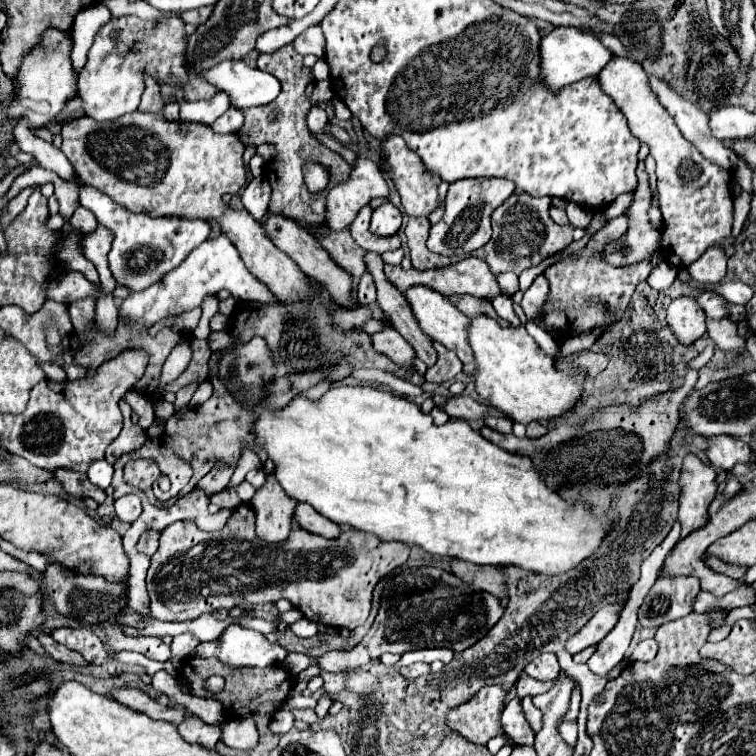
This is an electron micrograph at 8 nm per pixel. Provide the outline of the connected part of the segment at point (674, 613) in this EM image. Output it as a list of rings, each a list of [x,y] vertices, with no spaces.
[[[697,577],[657,579],[639,607],[639,623],[645,627],[659,627],[691,613],[699,589]]]

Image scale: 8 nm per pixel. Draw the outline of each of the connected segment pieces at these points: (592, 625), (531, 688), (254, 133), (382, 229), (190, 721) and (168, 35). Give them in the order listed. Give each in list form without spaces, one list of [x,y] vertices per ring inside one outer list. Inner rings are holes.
[[[613,603],[613,605],[607,605],[603,609],[599,609],[591,621],[583,627],[583,631],[579,631],[577,635],[573,635],[569,641],[567,641],[567,651],[571,655],[599,643],[619,621],[621,617],[621,609],[625,607],[625,603]]]
[[[521,673],[519,675],[519,679],[515,681],[515,697],[519,699],[519,697],[525,697],[525,695],[539,695],[539,693],[545,693],[545,691],[549,691],[551,687],[553,687],[553,683],[555,681],[535,681],[535,679],[531,679],[529,675],[525,675],[525,673]]]
[[[285,45],[273,53],[261,53],[257,59],[257,67],[261,71],[275,75],[281,81],[281,93],[273,103],[243,109],[245,123],[237,134],[246,147],[250,145],[259,147],[260,143],[273,143],[277,147],[275,163],[269,163],[267,173],[265,173],[265,177],[269,179],[271,189],[273,189],[271,203],[269,203],[269,205],[273,205],[273,211],[285,213],[291,219],[311,221],[313,229],[321,229],[321,227],[325,227],[327,193],[317,195],[317,199],[309,199],[309,193],[305,191],[305,183],[301,179],[301,163],[305,159],[321,159],[321,163],[329,163],[329,167],[333,167],[333,179],[329,181],[329,189],[349,181],[351,165],[341,155],[337,155],[335,151],[321,145],[315,139],[315,135],[307,129],[305,119],[307,119],[307,113],[311,109],[309,97],[311,97],[311,91],[315,87],[315,79],[311,75],[311,69],[307,69],[303,65],[303,57],[297,51],[293,51],[291,45]]]
[[[385,203],[373,211],[371,217],[371,233],[375,235],[395,235],[401,227],[401,213],[395,205]]]
[[[187,715],[183,719],[183,723],[177,725],[177,729],[179,729],[179,735],[185,741],[199,743],[201,747],[207,747],[207,749],[213,749],[215,743],[219,741],[219,737],[221,737],[221,727],[219,725],[207,725],[193,715]]]
[[[129,15],[111,19],[107,25],[103,25],[95,35],[93,47],[89,49],[87,65],[79,73],[79,97],[83,99],[85,115],[97,121],[109,121],[137,111],[145,87],[143,73],[159,77],[171,85],[185,81],[189,73],[183,57],[185,37],[185,23],[179,17],[143,21]],[[115,29],[119,31],[117,41],[109,37]]]

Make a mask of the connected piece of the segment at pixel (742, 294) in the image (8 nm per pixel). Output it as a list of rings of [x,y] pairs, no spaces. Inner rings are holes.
[[[727,281],[727,283],[715,285],[713,291],[717,291],[729,303],[735,303],[735,305],[747,305],[749,299],[753,297],[753,287],[751,285],[745,285],[741,281]]]

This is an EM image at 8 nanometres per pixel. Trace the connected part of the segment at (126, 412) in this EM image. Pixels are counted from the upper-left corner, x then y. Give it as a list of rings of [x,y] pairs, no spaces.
[[[120,400],[119,407],[124,417],[123,428],[119,437],[107,447],[107,455],[105,459],[109,459],[109,463],[113,465],[123,453],[131,453],[131,451],[137,451],[141,449],[141,445],[145,443],[147,439],[147,433],[139,427],[138,424],[132,422],[132,408],[124,400]]]

